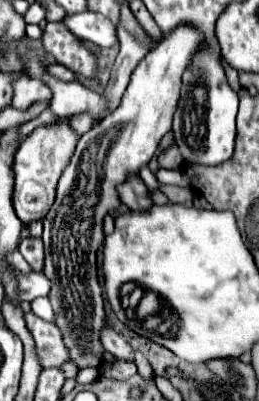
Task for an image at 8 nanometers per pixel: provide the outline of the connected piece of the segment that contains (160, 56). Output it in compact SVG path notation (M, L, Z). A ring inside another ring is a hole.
M190 23L178 25L158 41L134 69L118 109L100 123L94 123L94 127L80 137L76 153L60 177L56 201L42 221L46 249L44 273L52 279L48 297L70 357L80 369L98 367L100 355L104 353L98 333L106 325L106 315L96 273L96 251L104 241L102 219L106 213L120 207L116 185L124 183L128 173L138 173L138 169L152 159L160 139L172 129L174 109L178 107L182 91L182 73L206 45L206 35Z

